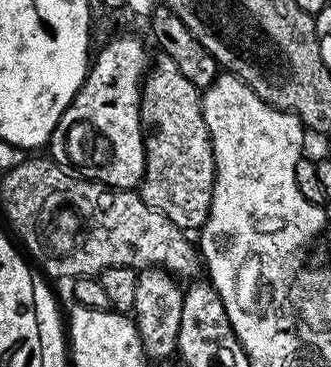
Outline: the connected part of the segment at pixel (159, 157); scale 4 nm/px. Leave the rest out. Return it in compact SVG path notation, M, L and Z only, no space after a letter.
M159 56L158 62L153 62L152 68L147 72L142 83L142 132L146 138L146 175L142 179L140 186L140 196L142 202L148 207L152 207L156 211L160 211L160 215L164 215L164 219L168 219L175 227L183 231L201 230L202 224L208 219L208 211L212 203L212 187L214 186L214 176L216 175L216 163L214 162L214 152L212 151L212 139L208 127L204 123L204 115L202 114L202 99L200 91L192 83L188 83L188 79L184 79L184 75L180 75L180 67L176 67L176 63L172 63L172 59Z

